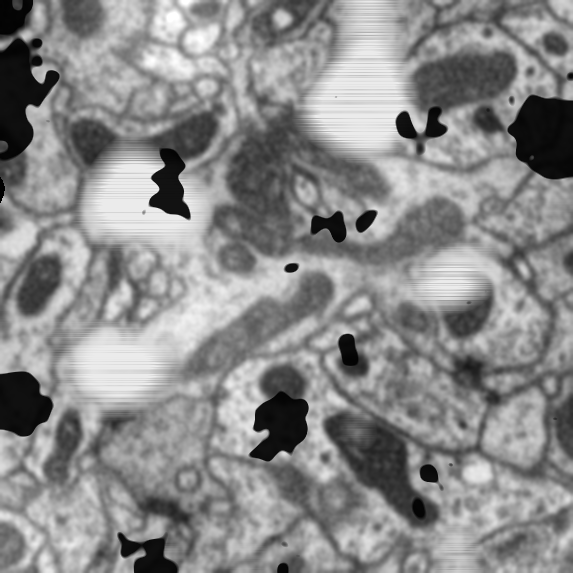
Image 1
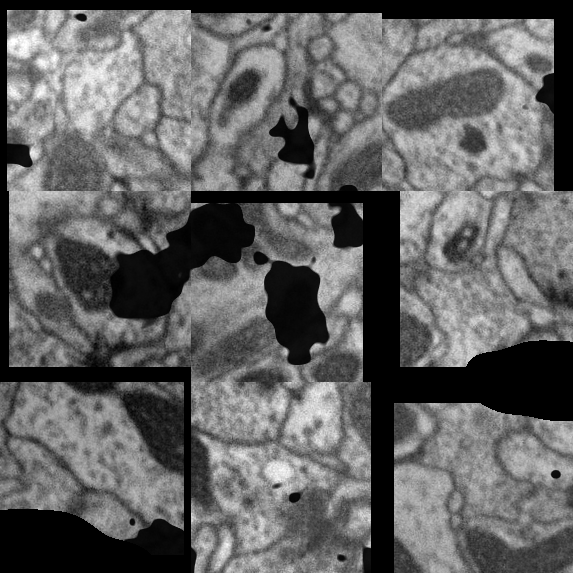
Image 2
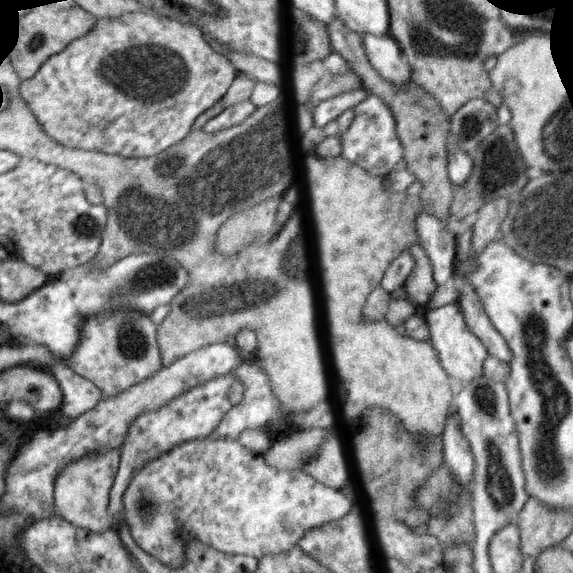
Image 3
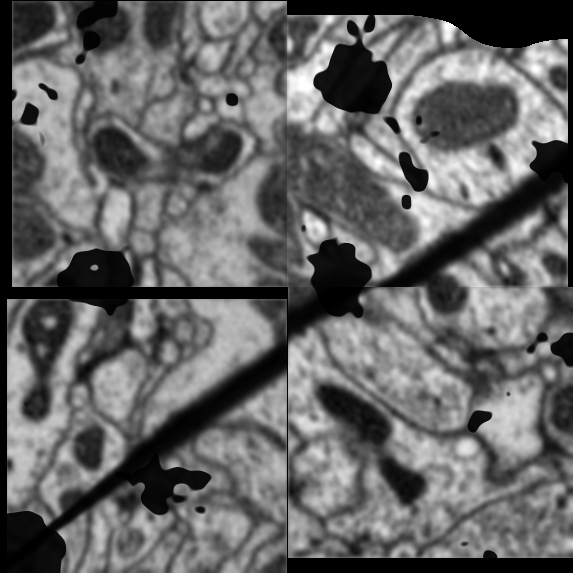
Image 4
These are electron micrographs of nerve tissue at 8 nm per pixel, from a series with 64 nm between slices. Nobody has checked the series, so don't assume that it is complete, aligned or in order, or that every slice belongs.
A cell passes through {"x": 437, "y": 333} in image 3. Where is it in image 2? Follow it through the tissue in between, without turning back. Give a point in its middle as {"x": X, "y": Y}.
{"x": 285, "y": 183}

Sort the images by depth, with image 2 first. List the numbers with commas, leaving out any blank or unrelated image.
2, 1, 4, 3

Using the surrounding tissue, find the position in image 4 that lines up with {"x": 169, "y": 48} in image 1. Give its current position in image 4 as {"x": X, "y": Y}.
{"x": 189, "y": 61}

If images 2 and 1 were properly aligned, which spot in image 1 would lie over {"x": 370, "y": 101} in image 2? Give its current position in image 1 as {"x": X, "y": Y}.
{"x": 179, "y": 280}

